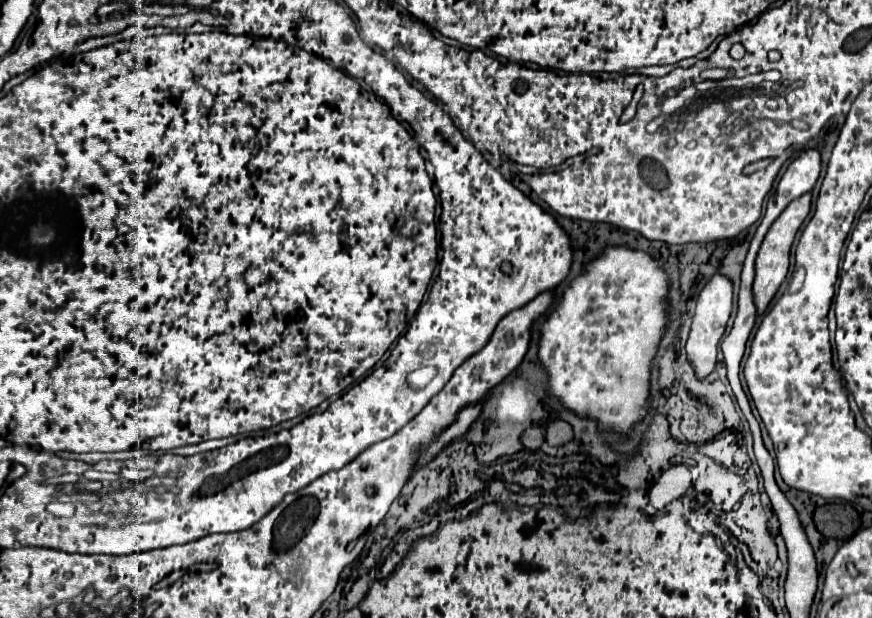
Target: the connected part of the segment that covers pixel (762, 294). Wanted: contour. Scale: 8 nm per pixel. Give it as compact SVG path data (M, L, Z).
M812 192L792 200L786 206L786 210L778 216L778 220L770 226L770 230L768 230L768 234L766 234L762 246L760 246L760 252L758 252L758 258L756 258L756 280L754 280L754 302L758 306L758 314L762 314L768 308L768 302L774 298L778 286L782 284L782 280L788 274L790 248L792 248L792 242L794 242L798 228L802 226L802 222L806 220L806 216L810 212L810 200L812 200Z

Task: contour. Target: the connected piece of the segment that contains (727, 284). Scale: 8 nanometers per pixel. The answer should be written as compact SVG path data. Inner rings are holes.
M714 274L698 296L698 306L696 306L696 314L692 320L690 338L686 342L686 354L688 354L688 360L690 360L698 380L706 378L716 368L718 342L726 330L726 322L728 322L730 314L732 314L732 282L722 274Z

